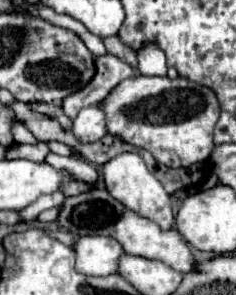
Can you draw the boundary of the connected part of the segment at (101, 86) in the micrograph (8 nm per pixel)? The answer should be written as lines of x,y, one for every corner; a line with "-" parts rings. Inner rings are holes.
111,54
95,58
95,66
97,66
95,78
83,90
79,90
79,92
75,92
63,100
65,116
69,116
71,120
77,116
77,112
81,108
91,106
91,104
99,104
101,100
105,100
115,90
115,86
119,82
135,76
133,66
129,66
127,62
123,62

